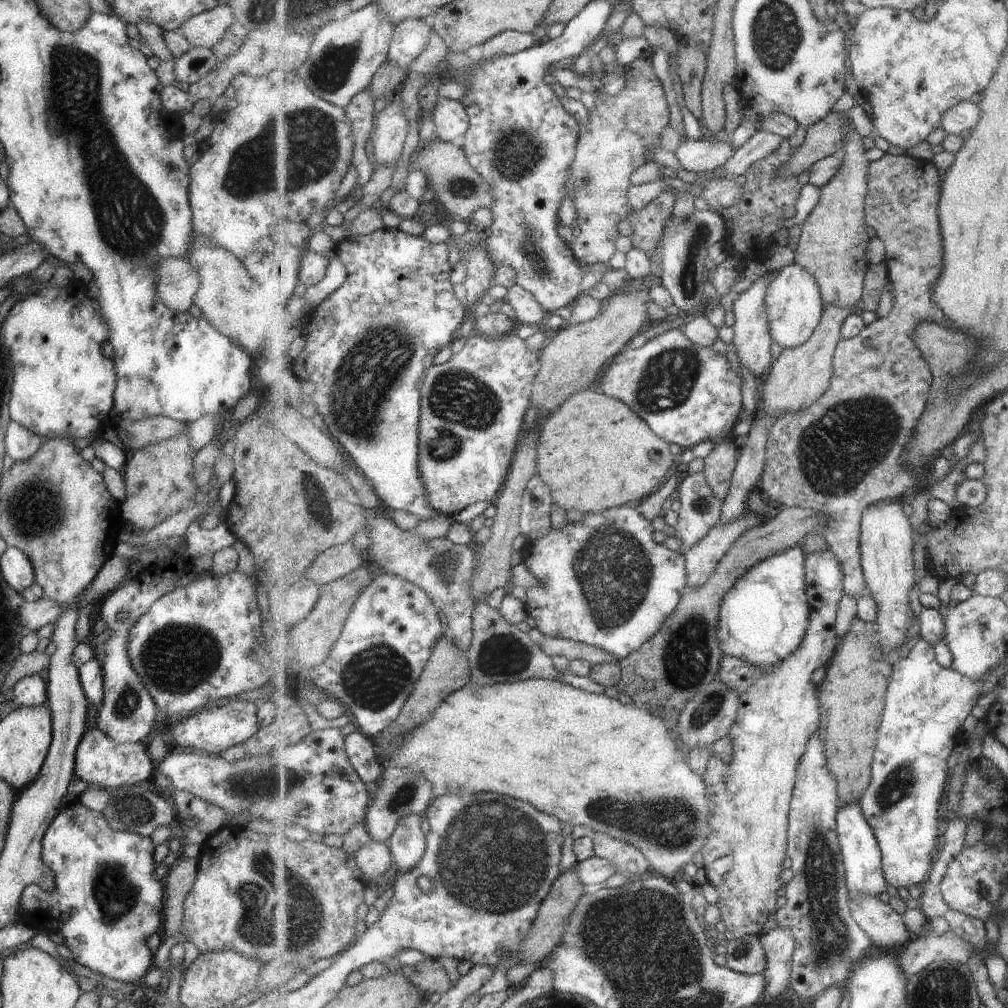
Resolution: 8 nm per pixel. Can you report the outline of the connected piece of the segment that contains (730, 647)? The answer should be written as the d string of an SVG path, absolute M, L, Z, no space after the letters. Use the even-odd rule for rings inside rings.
M799 547L754 566L722 602L718 640L725 655L769 669L789 658L810 627L811 605L806 588L806 552Z

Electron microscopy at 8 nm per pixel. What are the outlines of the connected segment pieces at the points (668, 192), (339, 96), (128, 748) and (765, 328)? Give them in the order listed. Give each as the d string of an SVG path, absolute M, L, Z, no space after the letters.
M665 188L653 201L641 210L634 210L628 216L634 229L631 242L640 248L647 258L661 244L668 219L672 216L678 193L671 188Z
M375 3L343 19L329 21L314 34L309 56L295 72L323 100L344 109L357 94L369 88L376 70L388 59L395 27Z
M91 728L83 733L74 752L73 776L100 786L105 790L143 782L153 772L146 746L140 741L117 744L111 742L99 729Z
M766 273L759 277L750 288L739 294L734 304L732 317L733 343L739 363L761 379L767 378L770 368L775 362L773 354L771 354L771 344L773 344L774 340L771 336L770 318L766 309L766 294L771 284L771 281L769 282L769 278L767 278L768 275L769 273Z

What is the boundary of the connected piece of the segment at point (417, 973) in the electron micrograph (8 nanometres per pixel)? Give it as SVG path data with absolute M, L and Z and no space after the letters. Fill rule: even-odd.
M427 958L423 962L416 963L414 968L413 974L408 979L418 984L419 990L426 998L433 992L441 995L449 990L451 980L447 976L447 970L437 959Z

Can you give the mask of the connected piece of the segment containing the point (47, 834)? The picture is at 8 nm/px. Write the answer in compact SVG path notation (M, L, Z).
M71 802L62 806L55 815L55 818L48 824L44 832L40 854L45 866L52 872L56 885L51 891L46 891L36 884L25 886L25 910L41 910L41 912L51 912L53 910L53 914L59 914L55 918L59 922L57 924L57 931L60 932L65 946L70 950L74 958L73 960L77 964L87 966L93 972L99 972L99 974L103 974L107 978L113 978L113 980L119 980L119 982L140 983L143 976L152 968L153 953L147 948L145 941L154 932L162 933L162 908L164 905L163 878L158 879L153 874L153 870L155 870L157 864L154 863L154 846L152 845L150 836L141 836L129 831L114 831L100 812L89 810L89 808L79 802Z

